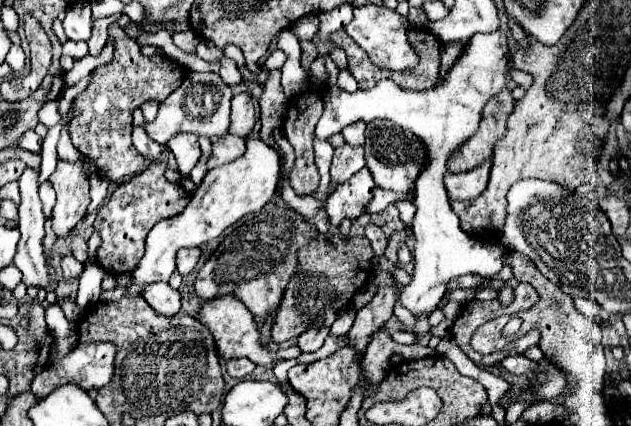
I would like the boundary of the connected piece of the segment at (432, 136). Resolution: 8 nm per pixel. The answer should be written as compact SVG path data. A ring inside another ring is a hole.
M500 28L486 34L474 34L454 66L448 70L444 82L438 88L430 88L428 92L408 92L398 88L392 80L382 80L372 90L358 90L348 94L338 86L328 86L328 92L324 94L326 106L322 114L322 128L314 130L318 140L328 140L332 134L358 120L372 122L374 118L382 118L402 126L404 130L410 130L424 142L426 164L414 182L414 204L418 208L412 222L416 240L414 274L412 282L404 286L398 296L400 304L412 314L430 314L442 300L448 280L464 274L480 274L482 278L488 278L496 276L504 268L504 250L500 246L478 242L460 228L460 220L450 208L444 176L448 172L448 160L460 150L464 142L468 142L468 138L472 138L472 134L476 134L482 110L488 100L508 86L508 64L508 32Z

